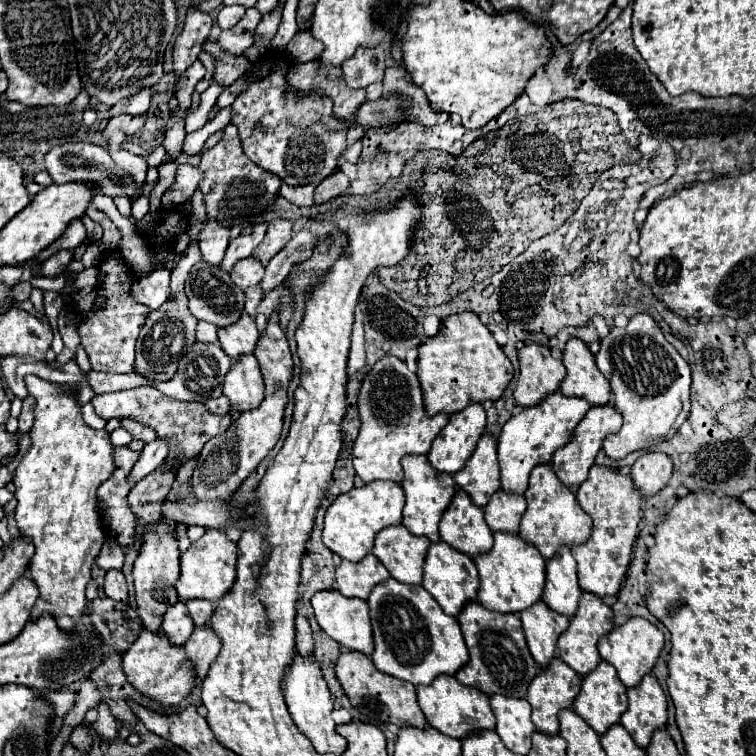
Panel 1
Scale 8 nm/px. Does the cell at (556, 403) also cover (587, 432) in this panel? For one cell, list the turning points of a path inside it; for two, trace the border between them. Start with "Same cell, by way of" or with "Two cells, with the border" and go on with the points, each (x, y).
Two cells, with the border (552, 463), (552, 457), (555, 455), (555, 452), (570, 443), (581, 420), (583, 420), (592, 407)

